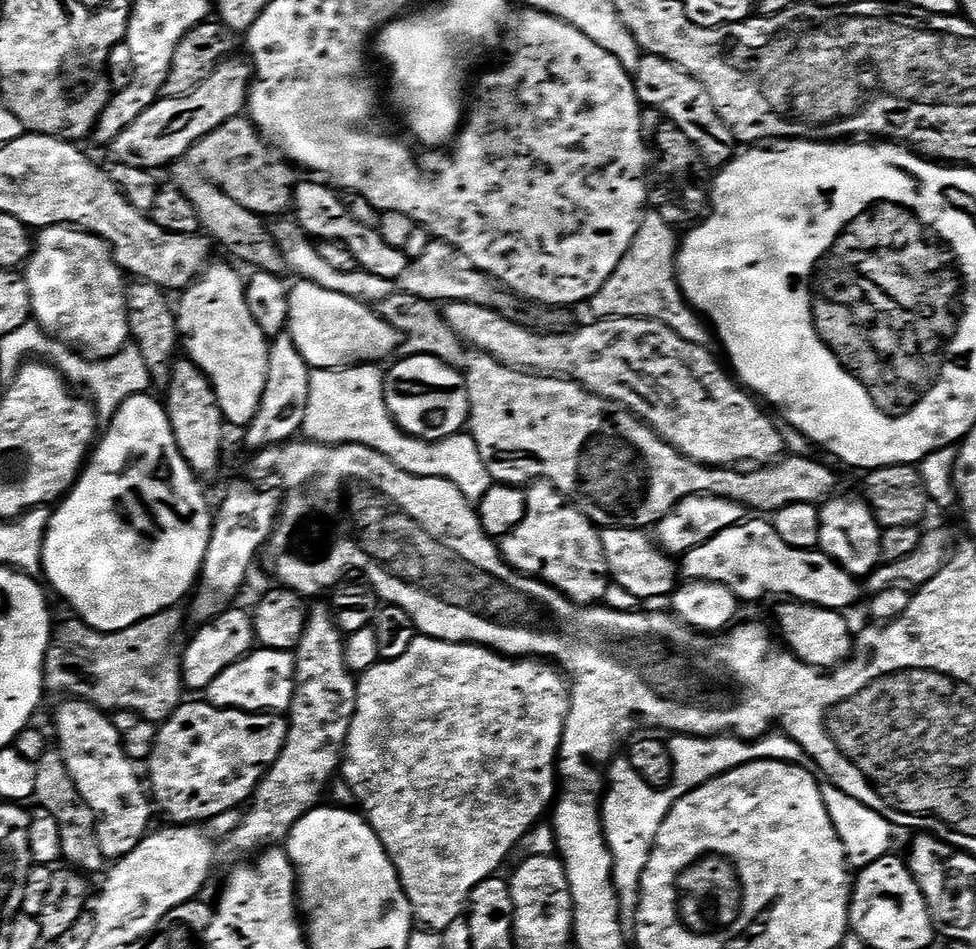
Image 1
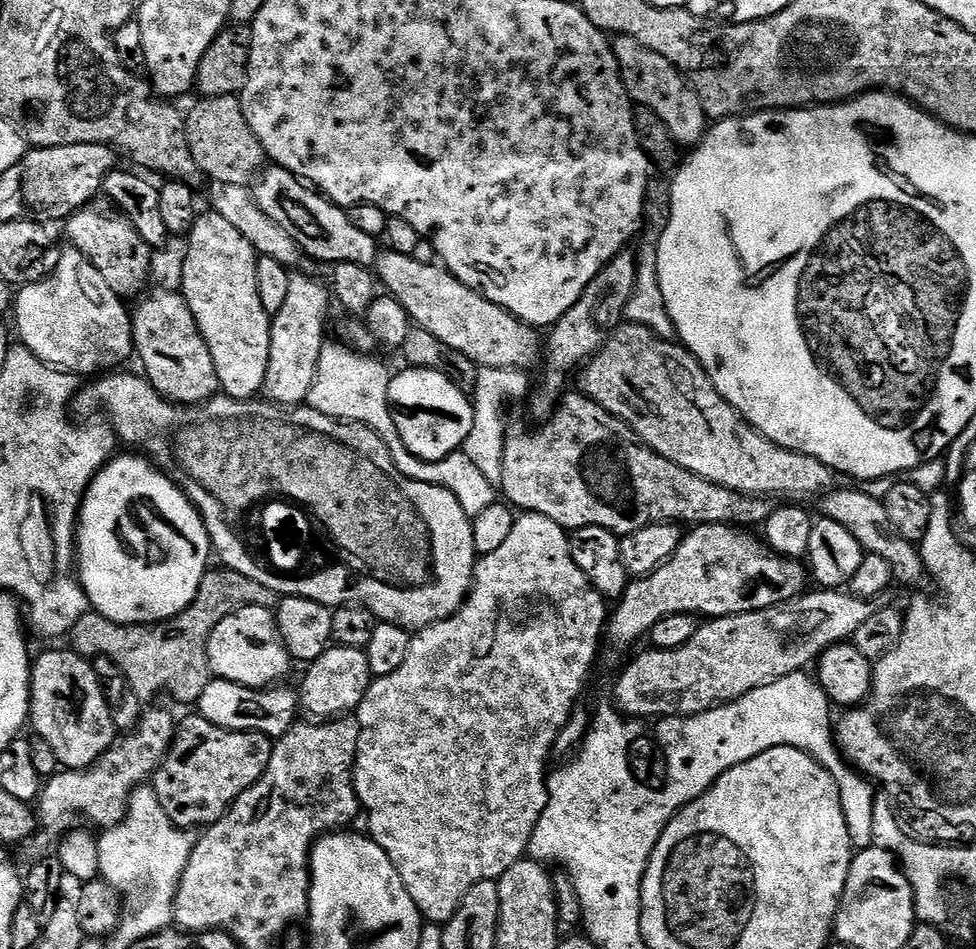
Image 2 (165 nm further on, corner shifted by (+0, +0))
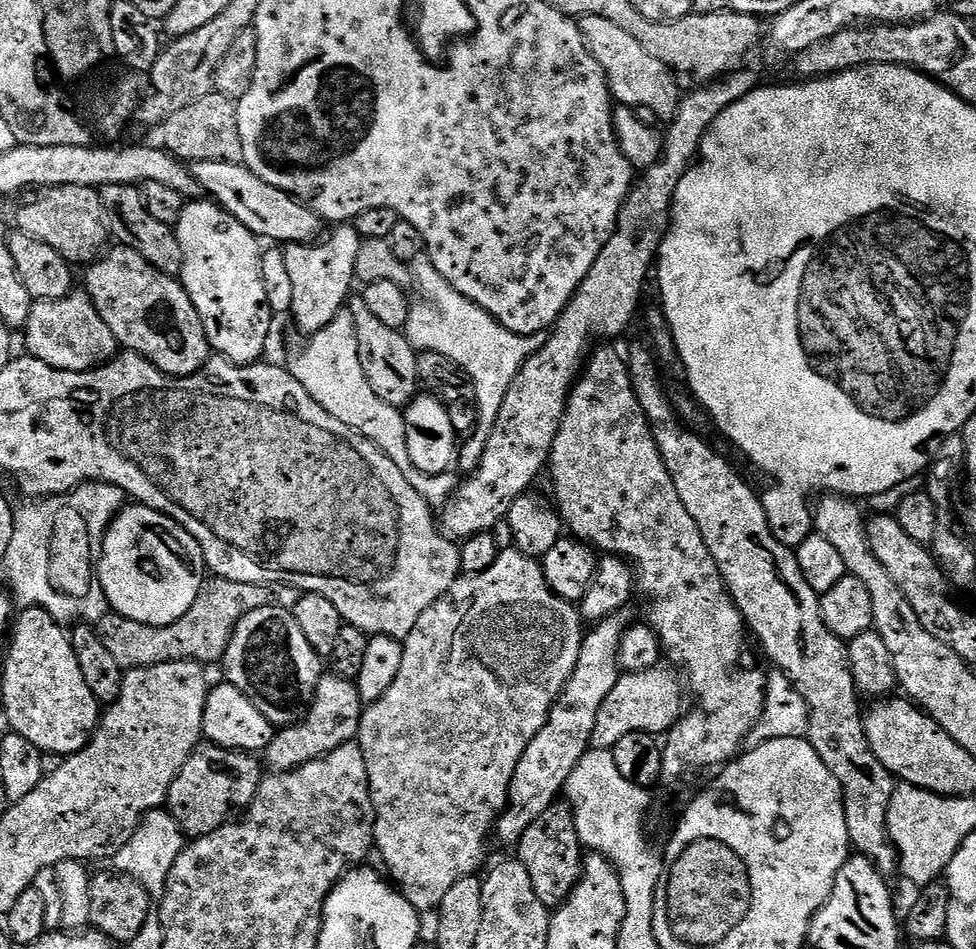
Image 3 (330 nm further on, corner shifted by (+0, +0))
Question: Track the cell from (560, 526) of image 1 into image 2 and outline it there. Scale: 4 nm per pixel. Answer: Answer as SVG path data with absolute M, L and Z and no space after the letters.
M525 512L517 515L514 530L510 530L510 538L506 538L506 542L502 542L494 554L477 559L472 582L472 591L468 593L462 607L450 618L419 629L412 636L406 662L402 662L394 674L375 677L358 709L360 737L356 766L352 773L356 779L356 797L360 799L360 807L366 816L368 812L367 835L378 846L382 846L390 862L394 862L394 870L398 870L421 917L427 923L437 926L443 926L450 918L454 918L470 886L483 880L499 881L500 876L506 874L506 870L510 870L510 866L514 866L527 853L531 835L547 806L550 773L548 759L554 756L558 734L573 712L577 711L576 699L588 680L588 671L600 648L600 636L602 640L610 616L609 605L604 605L607 604L605 597L597 592L574 562L569 533L558 526L558 522L550 522L550 518L542 514Z

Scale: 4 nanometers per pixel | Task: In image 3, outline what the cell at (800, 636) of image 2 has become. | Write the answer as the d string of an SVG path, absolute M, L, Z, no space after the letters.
M657 666L645 672L624 672L614 690L606 694L602 710L598 710L598 722L594 722L592 748L610 750L621 738L626 738L626 734L645 732L654 737L667 734L685 711L683 695L685 696L681 677L671 667Z

